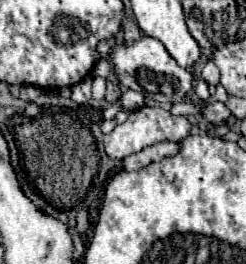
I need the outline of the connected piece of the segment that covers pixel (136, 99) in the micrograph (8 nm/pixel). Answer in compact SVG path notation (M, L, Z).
M126 89L126 91L122 93L122 105L124 105L124 107L130 107L130 109L138 109L138 107L144 105L144 97L142 97L140 93L136 93L136 91Z

